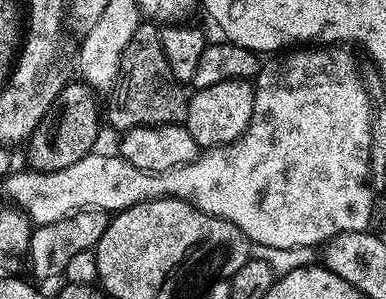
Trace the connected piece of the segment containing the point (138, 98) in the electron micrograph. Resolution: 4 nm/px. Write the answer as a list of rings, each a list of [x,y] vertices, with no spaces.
[[[157,22],[139,23],[124,57],[120,61],[120,73],[116,84],[118,99],[105,104],[104,119],[118,130],[118,133],[131,131],[133,127],[164,127],[185,124],[188,117],[190,95],[187,88],[175,77],[164,57],[164,45],[160,45],[160,27]]]

